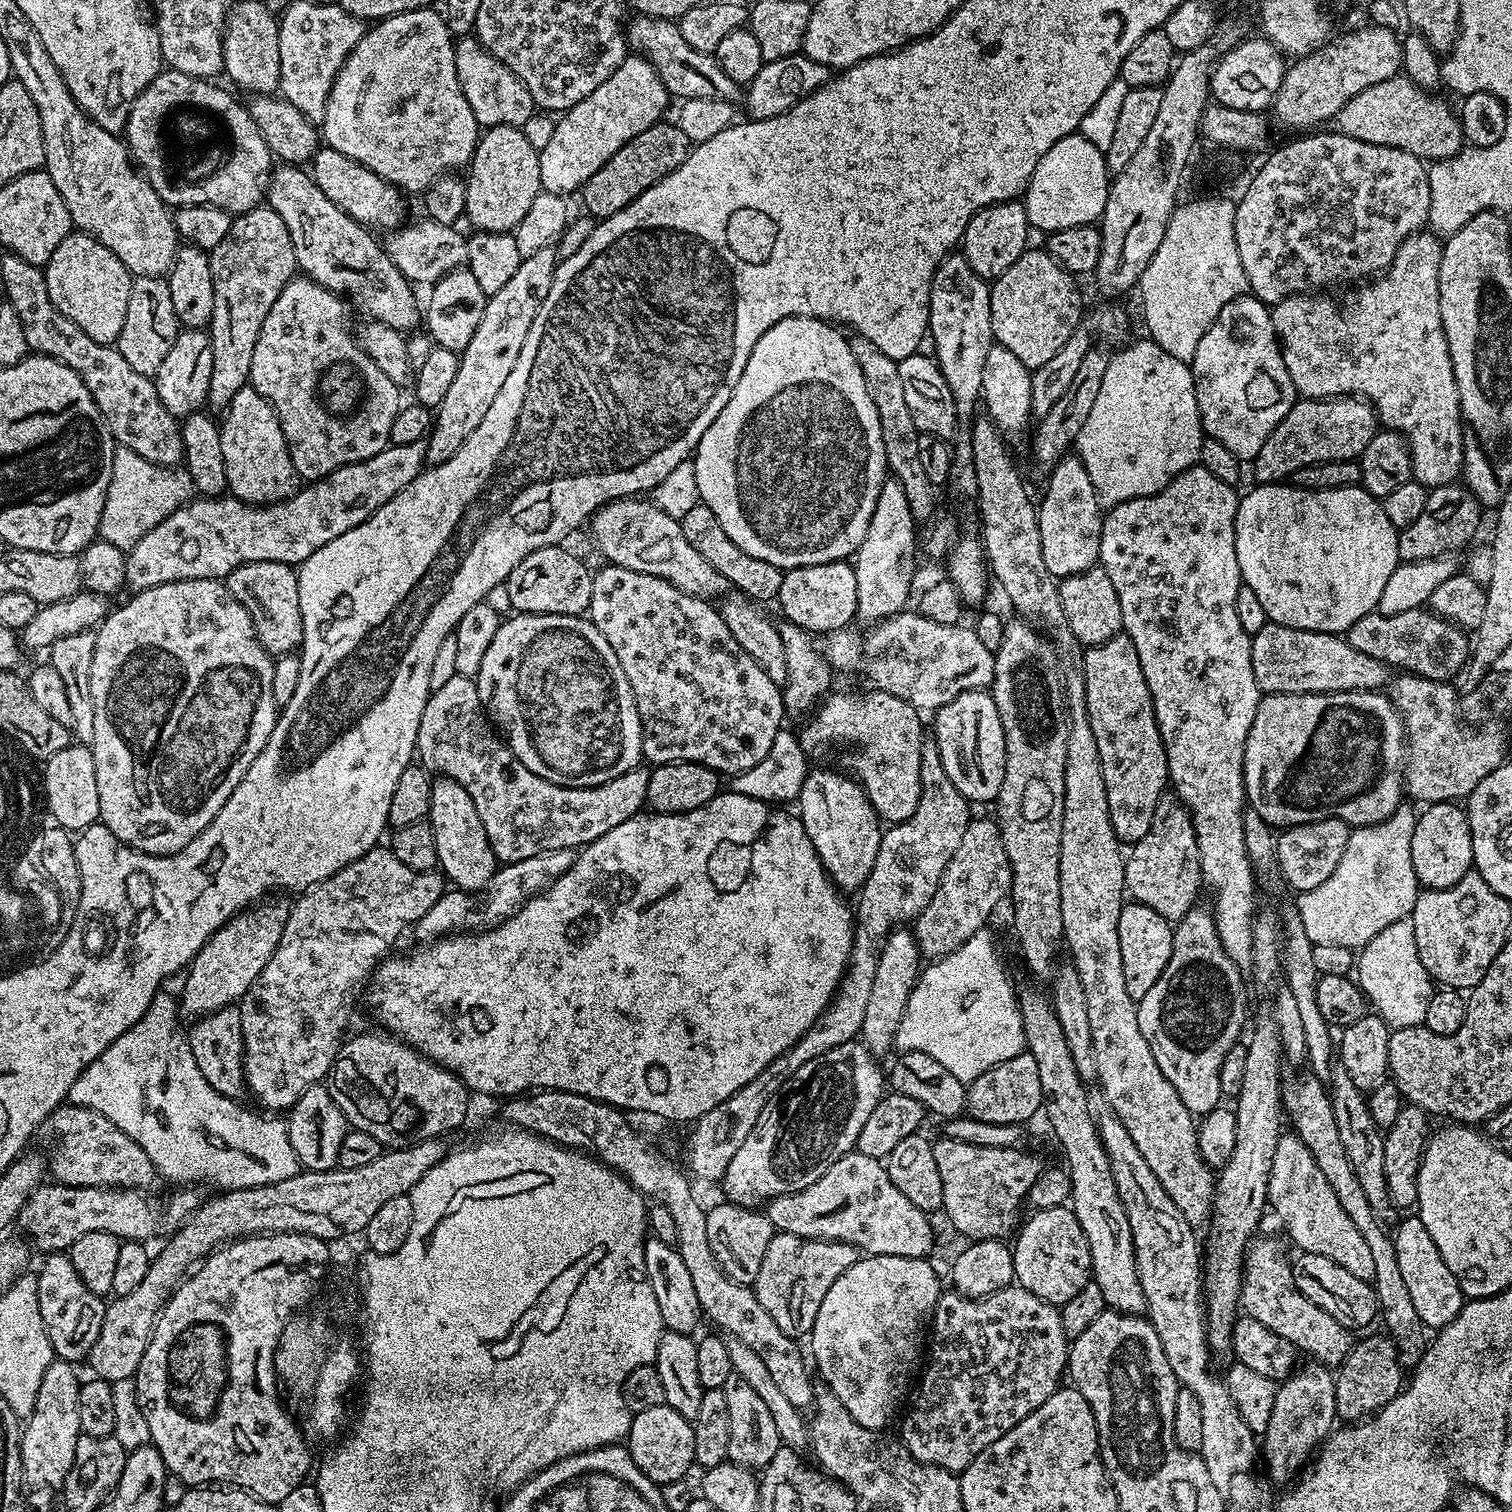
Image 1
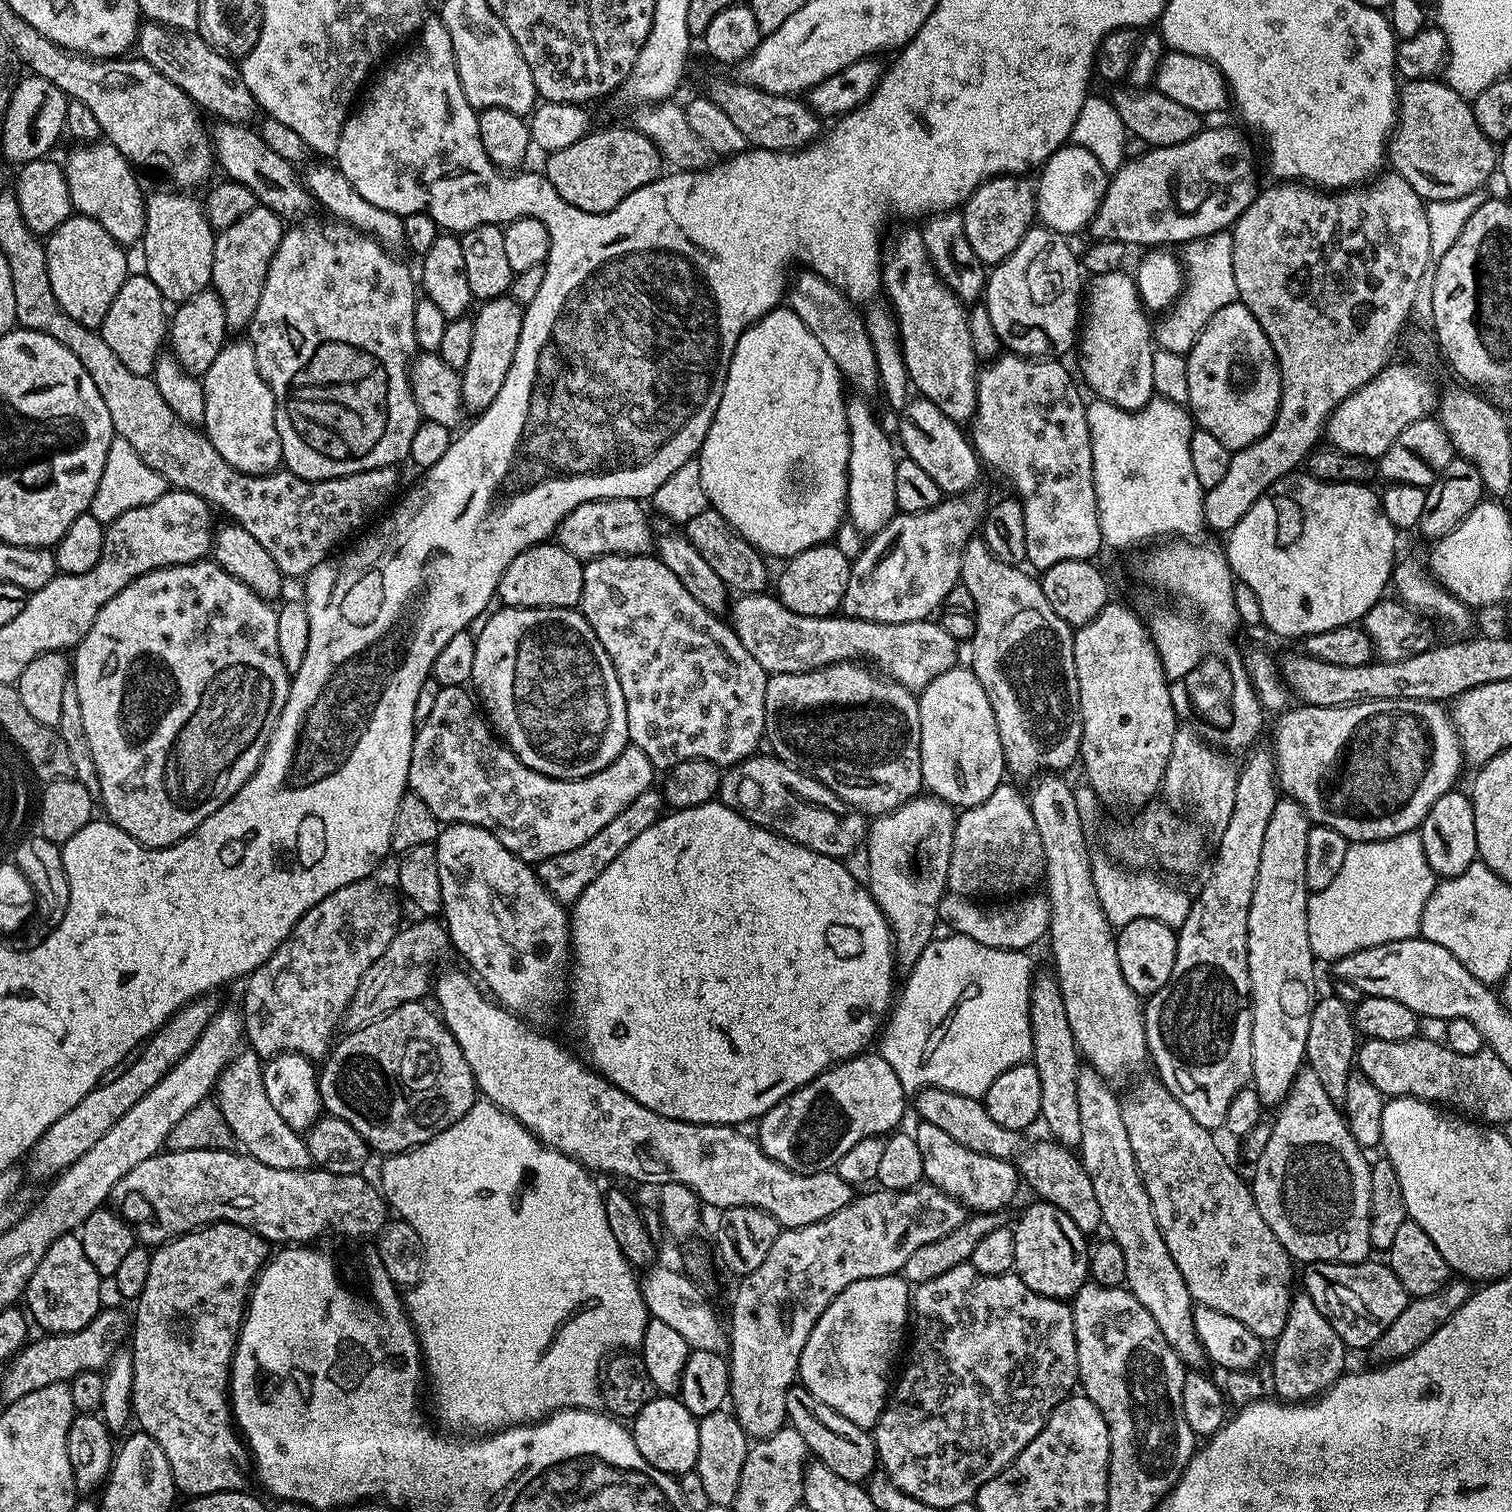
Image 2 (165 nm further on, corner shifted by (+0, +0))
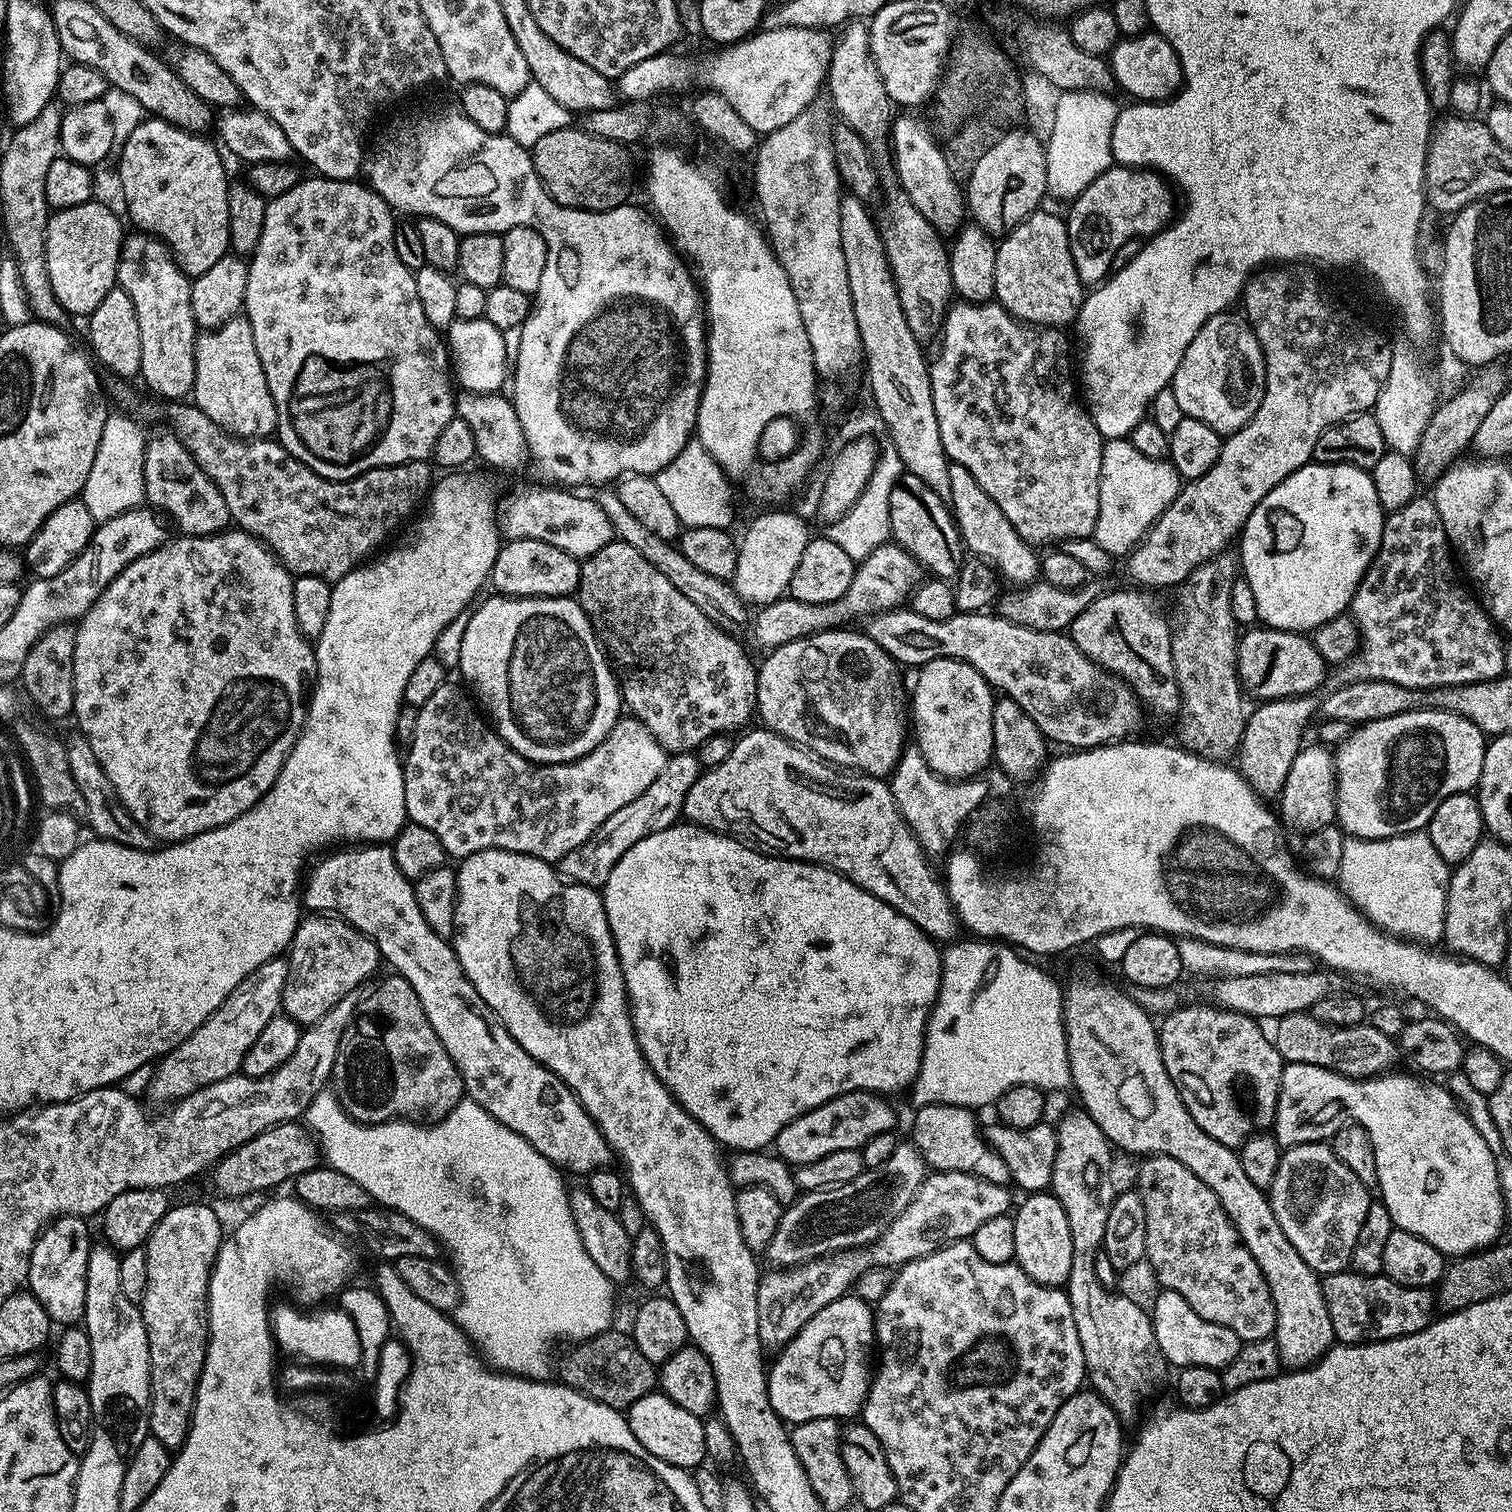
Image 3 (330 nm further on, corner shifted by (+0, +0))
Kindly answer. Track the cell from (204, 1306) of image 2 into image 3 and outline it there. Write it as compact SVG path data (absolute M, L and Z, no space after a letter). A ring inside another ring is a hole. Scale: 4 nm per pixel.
M208 1204L169 1207L148 1236L148 1277L142 1305L152 1371L148 1426L155 1440L169 1450L180 1449L188 1437L196 1383L208 1349L208 1283L221 1243L220 1220Z

